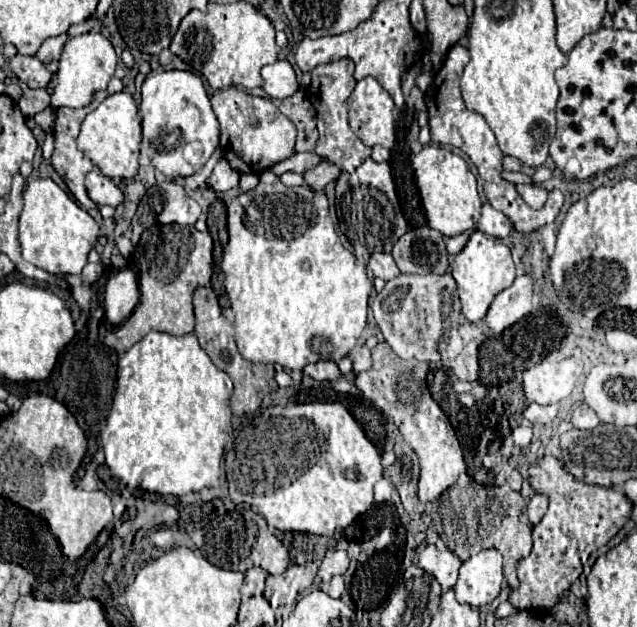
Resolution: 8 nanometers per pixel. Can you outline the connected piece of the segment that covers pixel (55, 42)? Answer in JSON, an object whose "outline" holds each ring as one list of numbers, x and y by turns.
{"outline":[[65,34,55,36,55,38,47,38,47,40,41,44,41,48,37,50,35,56,37,56,43,64,49,64,49,62,53,62,53,60,57,60,57,58,61,56,61,50,63,50,65,42,67,42,67,36,65,36]]}

